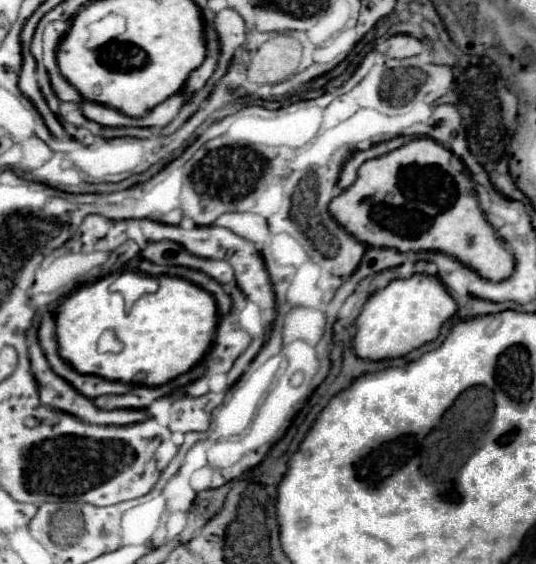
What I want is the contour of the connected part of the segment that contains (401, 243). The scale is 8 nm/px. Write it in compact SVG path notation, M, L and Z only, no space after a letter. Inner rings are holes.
M415 138L389 154L365 162L359 168L357 180L331 200L329 212L359 242L379 248L395 248L399 252L437 250L457 258L461 264L473 268L477 274L493 282L509 278L515 266L511 252L505 250L495 228L483 218L463 162L459 162L459 158L455 158L455 154L449 150L443 150L439 142L431 142L431 138Z

